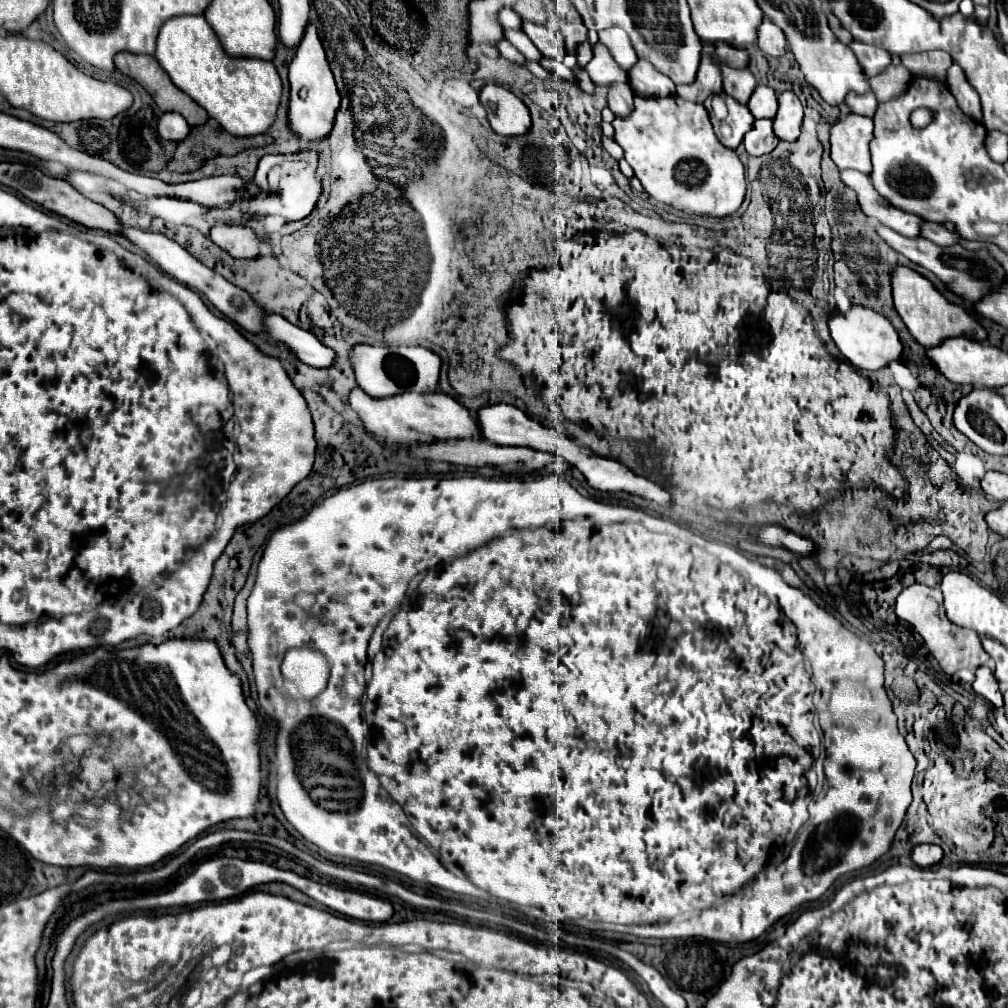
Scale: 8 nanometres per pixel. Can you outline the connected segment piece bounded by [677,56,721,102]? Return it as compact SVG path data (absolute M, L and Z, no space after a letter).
M705 56L705 60L701 60L695 82L677 86L677 94L689 102L703 102L711 94L721 94L721 70L711 56Z

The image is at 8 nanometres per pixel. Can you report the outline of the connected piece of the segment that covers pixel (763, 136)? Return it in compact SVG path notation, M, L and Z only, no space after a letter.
M755 120L751 132L745 136L743 146L749 156L763 156L769 154L777 146L777 138L771 128L771 120Z

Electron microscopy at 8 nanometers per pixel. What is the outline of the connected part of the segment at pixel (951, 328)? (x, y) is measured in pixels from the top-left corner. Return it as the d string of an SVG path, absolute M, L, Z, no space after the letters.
M895 268L891 274L893 274L891 284L893 284L895 310L919 344L923 344L925 348L935 348L941 346L941 342L947 338L969 336L969 332L973 330L975 330L975 340L987 340L987 330L977 320L973 322L973 318L961 306L951 304L941 292L937 292L927 278L909 268Z

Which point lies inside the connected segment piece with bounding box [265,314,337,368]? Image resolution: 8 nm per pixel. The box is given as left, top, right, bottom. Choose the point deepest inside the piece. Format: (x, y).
(303, 344)

